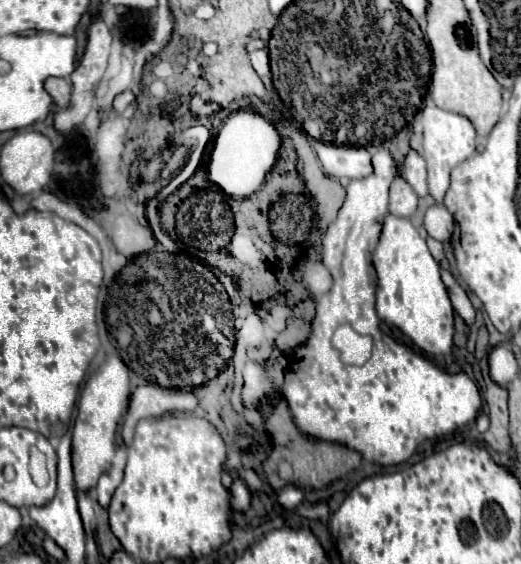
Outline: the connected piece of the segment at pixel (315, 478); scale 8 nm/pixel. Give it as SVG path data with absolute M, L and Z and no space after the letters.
M279 402L273 412L269 414L269 418L265 418L265 430L269 432L271 436L271 442L273 442L273 452L263 460L263 472L269 480L269 486L279 492L287 482L279 476L277 472L277 466L279 462L289 462L291 468L293 468L293 478L289 480L291 484L299 486L299 488L315 488L315 490L321 490L325 486L329 486L333 480L345 476L347 472L353 472L359 464L361 464L361 456L343 446L343 444L331 444L331 442L313 442L309 440L307 436L303 436L293 420L291 420L291 414L287 410L287 404L285 402Z

